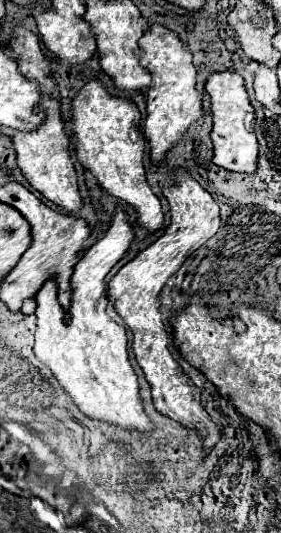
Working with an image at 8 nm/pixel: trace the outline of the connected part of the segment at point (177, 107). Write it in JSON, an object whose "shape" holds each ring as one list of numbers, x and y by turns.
{"shape":[[152,23,142,35,142,65,152,75,152,83,146,91,146,111,144,135,150,143,152,161,160,163,166,157,166,151,176,143,182,133,202,115,202,95,196,91,196,67,192,65,192,55,186,51,180,35,164,25]]}

